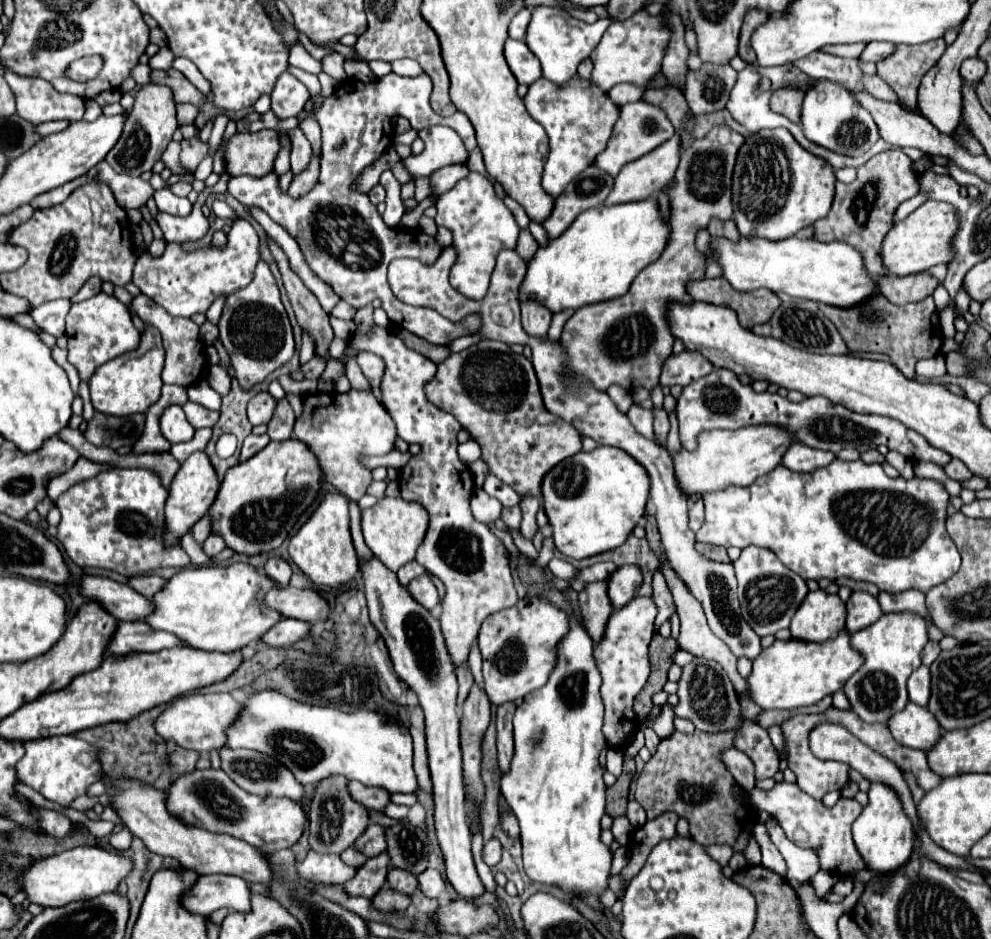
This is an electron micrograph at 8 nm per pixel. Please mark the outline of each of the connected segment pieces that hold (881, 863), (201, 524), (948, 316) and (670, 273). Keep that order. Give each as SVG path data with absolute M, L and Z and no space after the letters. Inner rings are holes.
M872 784L868 792L868 806L852 824L854 844L868 870L892 872L906 864L912 852L912 822L904 814L898 796L884 784Z
M204 516L202 520L198 520L194 526L192 526L192 536L198 544L204 544L204 540L210 536L210 518Z
M950 300L946 306L944 306L944 310L940 312L940 326L942 326L942 332L944 332L944 336L948 336L948 338L954 338L954 334L956 334L956 328L954 328L954 300Z
M716 126L684 152L674 176L676 182L672 190L668 190L672 220L670 238L662 256L634 278L624 296L584 306L568 318L560 336L566 354L566 376L584 378L600 392L606 392L614 384L628 392L658 386L662 362L672 354L674 346L668 326L670 304L692 304L694 300L686 292L686 284L704 278L706 258L696 250L692 236L696 236L698 228L706 228L712 218L732 218L730 178L742 142L742 134L728 126Z

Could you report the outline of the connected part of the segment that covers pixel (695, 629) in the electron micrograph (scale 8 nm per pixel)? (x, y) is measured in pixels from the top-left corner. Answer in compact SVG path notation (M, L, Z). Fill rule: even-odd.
M660 566L662 572L664 572L664 578L666 578L666 584L670 586L670 592L672 592L672 598L674 598L674 604L678 608L678 616L680 616L680 636L678 636L678 646L682 650L688 650L696 656L702 656L702 658L708 658L708 660L716 660L728 674L728 678L732 680L734 688L738 692L744 692L748 694L748 686L746 686L746 680L738 674L736 670L736 656L728 650L728 646L724 642L720 642L720 638L716 638L716 634L712 634L712 630L708 630L708 620L704 618L704 610L700 606L700 602L696 602L696 598L692 598L692 594L688 594L688 588L684 586L684 582L680 582L680 578L676 576L676 572L668 566Z

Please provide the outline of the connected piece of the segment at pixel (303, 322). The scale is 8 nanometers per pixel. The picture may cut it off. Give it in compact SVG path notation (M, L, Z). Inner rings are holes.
M270 242L270 250L272 250L272 256L276 258L276 262L280 266L284 286L286 286L290 304L296 312L298 324L302 326L302 330L308 330L308 334L312 334L312 340L316 342L316 356L320 356L324 360L330 360L328 346L330 346L334 334L332 334L332 328L328 324L328 314L322 310L318 298L290 270L288 256L274 242Z

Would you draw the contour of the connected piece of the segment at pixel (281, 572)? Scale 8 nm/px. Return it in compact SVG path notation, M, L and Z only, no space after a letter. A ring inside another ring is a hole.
M276 556L276 558L270 558L270 560L266 562L264 570L266 570L266 574L268 574L272 580L276 580L280 586L286 586L288 580L290 580L290 576L292 576L290 564L288 564L286 560L278 558L278 556Z

